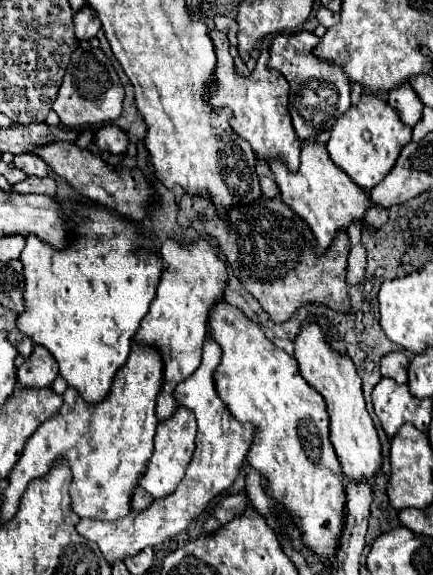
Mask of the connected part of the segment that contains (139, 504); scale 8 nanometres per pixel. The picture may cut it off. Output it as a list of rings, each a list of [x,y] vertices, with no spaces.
[[[135,488],[133,498],[131,498],[131,508],[133,508],[133,510],[147,508],[147,506],[149,506],[149,502],[153,502],[153,498],[151,498],[143,488]]]

